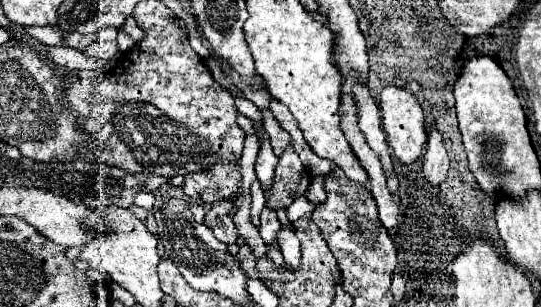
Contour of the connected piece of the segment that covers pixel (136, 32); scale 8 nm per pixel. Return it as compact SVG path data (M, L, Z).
M128 18L128 22L124 24L124 30L136 40L136 42L142 42L144 38L146 38L146 32L136 24L136 20L134 18Z

